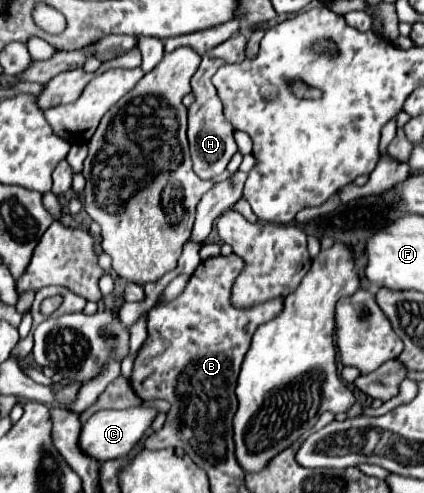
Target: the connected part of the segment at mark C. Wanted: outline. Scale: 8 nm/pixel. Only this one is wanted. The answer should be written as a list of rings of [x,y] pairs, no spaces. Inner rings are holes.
[[[142,406],[126,408],[126,410],[100,410],[100,412],[92,414],[82,424],[82,428],[80,428],[80,450],[98,462],[124,458],[124,456],[128,456],[130,448],[134,448],[134,444],[150,428],[154,416],[156,416],[156,410],[142,408]]]

